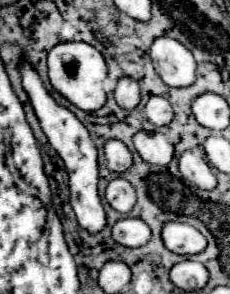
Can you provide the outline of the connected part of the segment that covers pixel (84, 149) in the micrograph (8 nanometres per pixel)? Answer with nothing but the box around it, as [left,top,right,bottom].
[19,59,107,233]

